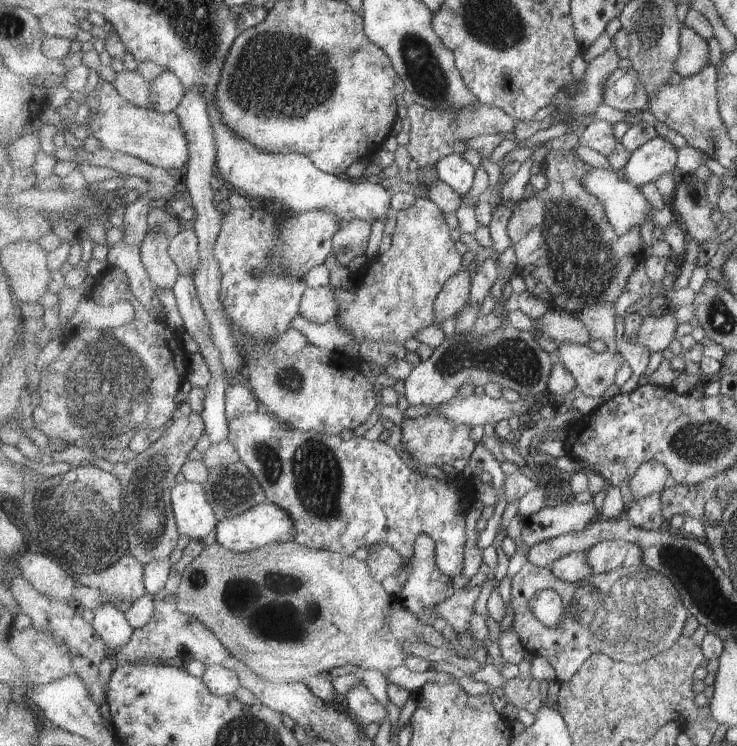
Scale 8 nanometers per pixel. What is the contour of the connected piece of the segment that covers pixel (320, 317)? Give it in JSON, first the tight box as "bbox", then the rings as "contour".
{"bbox":[300,285,339,324],"contour":[[[329,285],[309,287],[303,296],[300,315],[311,322],[326,324],[339,314],[339,305],[335,289]]]}

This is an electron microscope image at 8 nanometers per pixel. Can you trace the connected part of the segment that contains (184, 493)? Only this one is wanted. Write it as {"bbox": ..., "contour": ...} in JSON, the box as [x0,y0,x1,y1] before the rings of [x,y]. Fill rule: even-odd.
{"bbox":[172,482,218,540],"contour":[[[179,482],[172,492],[172,508],[181,536],[201,540],[218,527],[207,489],[197,482]]]}

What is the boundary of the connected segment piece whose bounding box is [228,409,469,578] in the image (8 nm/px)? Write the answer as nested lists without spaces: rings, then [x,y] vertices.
[[[265,409],[237,416],[230,421],[229,440],[266,493],[268,503],[277,504],[289,513],[297,528],[295,542],[308,548],[332,551],[353,557],[359,548],[387,545],[397,550],[408,561],[414,556],[418,537],[429,534],[436,543],[439,566],[451,578],[461,577],[467,550],[467,512],[461,512],[461,496],[445,477],[425,477],[409,468],[397,449],[385,441],[370,442],[367,438],[352,437],[349,441],[339,436],[291,428]]]

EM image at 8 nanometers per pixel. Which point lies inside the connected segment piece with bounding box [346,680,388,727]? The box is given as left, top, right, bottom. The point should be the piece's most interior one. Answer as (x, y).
(360, 702)

